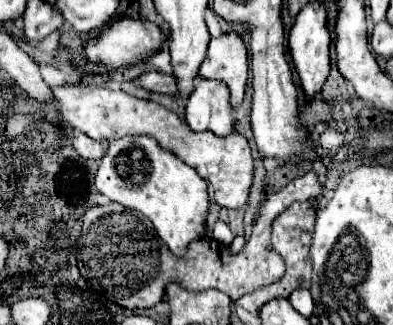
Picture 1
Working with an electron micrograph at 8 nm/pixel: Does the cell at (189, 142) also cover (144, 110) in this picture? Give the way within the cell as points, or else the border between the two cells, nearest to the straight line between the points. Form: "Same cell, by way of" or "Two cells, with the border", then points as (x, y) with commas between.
Same cell, by way of (164, 128)

